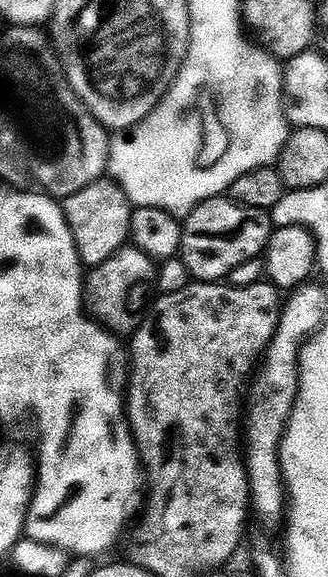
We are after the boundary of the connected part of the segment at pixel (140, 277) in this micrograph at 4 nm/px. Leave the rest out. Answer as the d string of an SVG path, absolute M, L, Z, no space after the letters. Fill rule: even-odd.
M134 247L120 249L105 263L94 266L85 277L85 305L90 316L108 333L123 339L138 334L152 308L156 293L156 262Z

